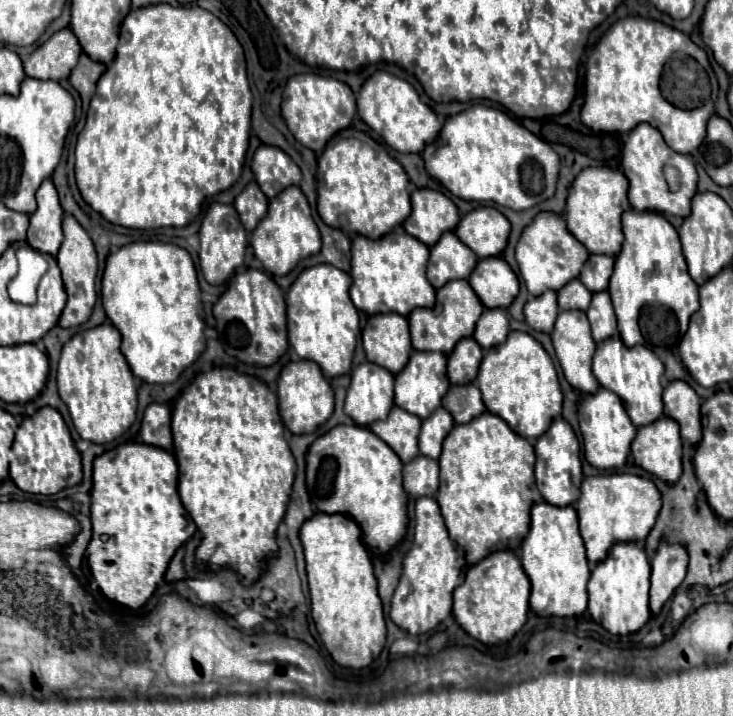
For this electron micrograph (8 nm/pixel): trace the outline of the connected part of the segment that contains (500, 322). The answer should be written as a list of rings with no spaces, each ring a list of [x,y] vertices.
[[[487,308],[485,314],[481,314],[473,338],[477,338],[481,348],[497,346],[505,342],[509,334],[509,316],[505,308]]]

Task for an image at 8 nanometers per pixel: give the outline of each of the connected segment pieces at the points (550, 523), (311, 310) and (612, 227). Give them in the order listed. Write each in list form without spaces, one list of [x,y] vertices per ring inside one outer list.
[[[535,504],[531,510],[531,530],[521,546],[521,564],[531,580],[531,610],[539,616],[581,616],[587,610],[589,564],[583,538],[579,534],[577,512],[567,506]]]
[[[317,264],[305,268],[287,292],[289,344],[299,358],[313,360],[327,378],[347,374],[359,336],[359,314],[349,298],[351,276],[335,266]]]
[[[587,166],[573,180],[565,206],[565,222],[569,232],[591,252],[591,254],[617,254],[621,250],[621,214],[629,208],[627,200],[629,180],[623,172],[611,170],[609,166]]]

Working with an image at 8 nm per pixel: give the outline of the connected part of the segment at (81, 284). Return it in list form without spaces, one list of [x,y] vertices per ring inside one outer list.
[[[65,214],[63,216],[63,244],[57,252],[57,262],[63,274],[63,282],[65,282],[65,290],[67,290],[67,304],[65,310],[59,318],[59,326],[69,328],[69,326],[77,326],[83,324],[93,310],[93,304],[97,300],[95,294],[95,276],[97,276],[97,254],[95,254],[95,246],[89,238],[89,234],[85,232],[85,228],[75,220],[75,216]]]

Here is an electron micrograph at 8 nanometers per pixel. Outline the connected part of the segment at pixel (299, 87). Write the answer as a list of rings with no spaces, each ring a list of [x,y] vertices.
[[[295,74],[289,78],[283,90],[281,114],[291,130],[291,134],[315,154],[321,154],[327,140],[337,132],[351,124],[355,116],[355,96],[345,82],[339,82],[321,74]]]

